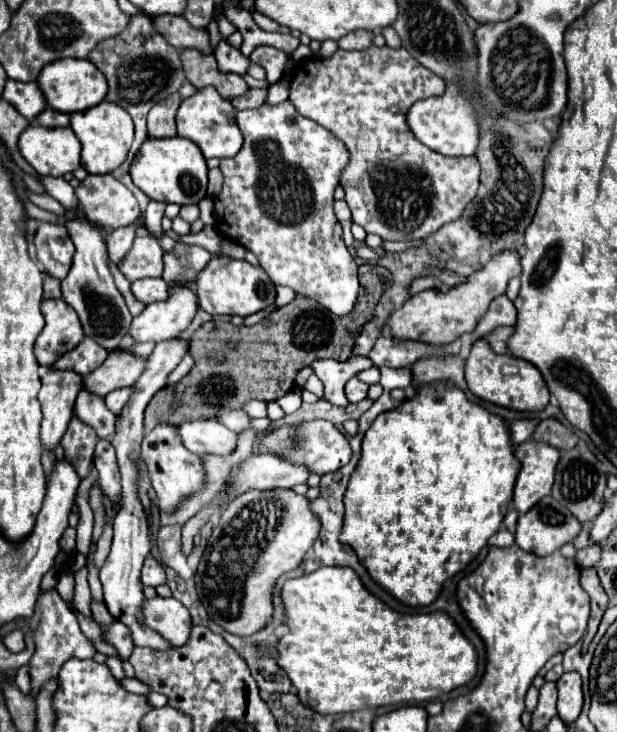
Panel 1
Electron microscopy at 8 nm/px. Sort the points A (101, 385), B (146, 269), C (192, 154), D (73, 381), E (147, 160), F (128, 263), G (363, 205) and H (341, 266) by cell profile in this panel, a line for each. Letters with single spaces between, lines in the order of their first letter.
A
B F
C E
D
G
H

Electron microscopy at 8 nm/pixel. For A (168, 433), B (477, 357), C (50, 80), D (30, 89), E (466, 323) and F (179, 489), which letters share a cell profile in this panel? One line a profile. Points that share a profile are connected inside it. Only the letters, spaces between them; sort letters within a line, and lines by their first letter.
A F
B
C
D
E

